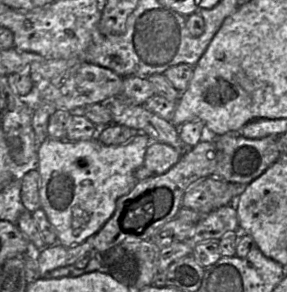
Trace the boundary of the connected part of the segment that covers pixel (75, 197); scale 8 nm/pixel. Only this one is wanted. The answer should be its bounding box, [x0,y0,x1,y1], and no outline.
[38,133,149,247]

